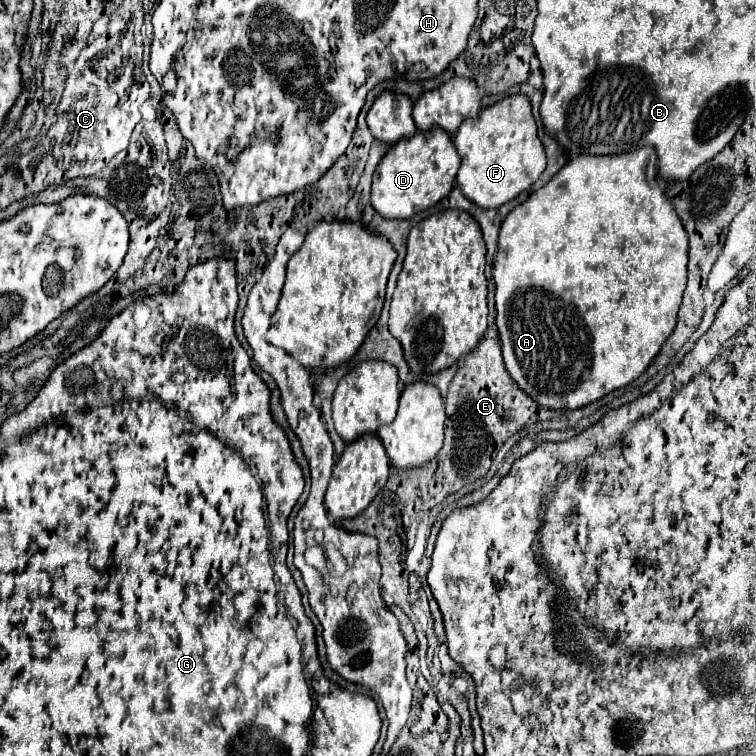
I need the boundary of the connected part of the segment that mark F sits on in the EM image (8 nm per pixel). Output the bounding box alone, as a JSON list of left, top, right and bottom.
[454,96,546,208]

